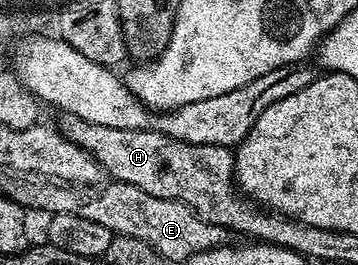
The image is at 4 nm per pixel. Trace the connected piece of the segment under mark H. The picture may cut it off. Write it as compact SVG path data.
M63 114L61 118L60 132L64 138L91 155L111 180L136 185L136 189L144 189L144 193L152 197L175 199L176 202L191 207L204 221L219 222L220 216L210 211L210 206L214 203L213 197L206 195L203 199L197 199L194 194L198 191L201 179L206 183L214 183L217 179L222 183L235 182L231 148L192 145L159 131L108 129L108 125L92 125L92 121L84 121L75 115Z

